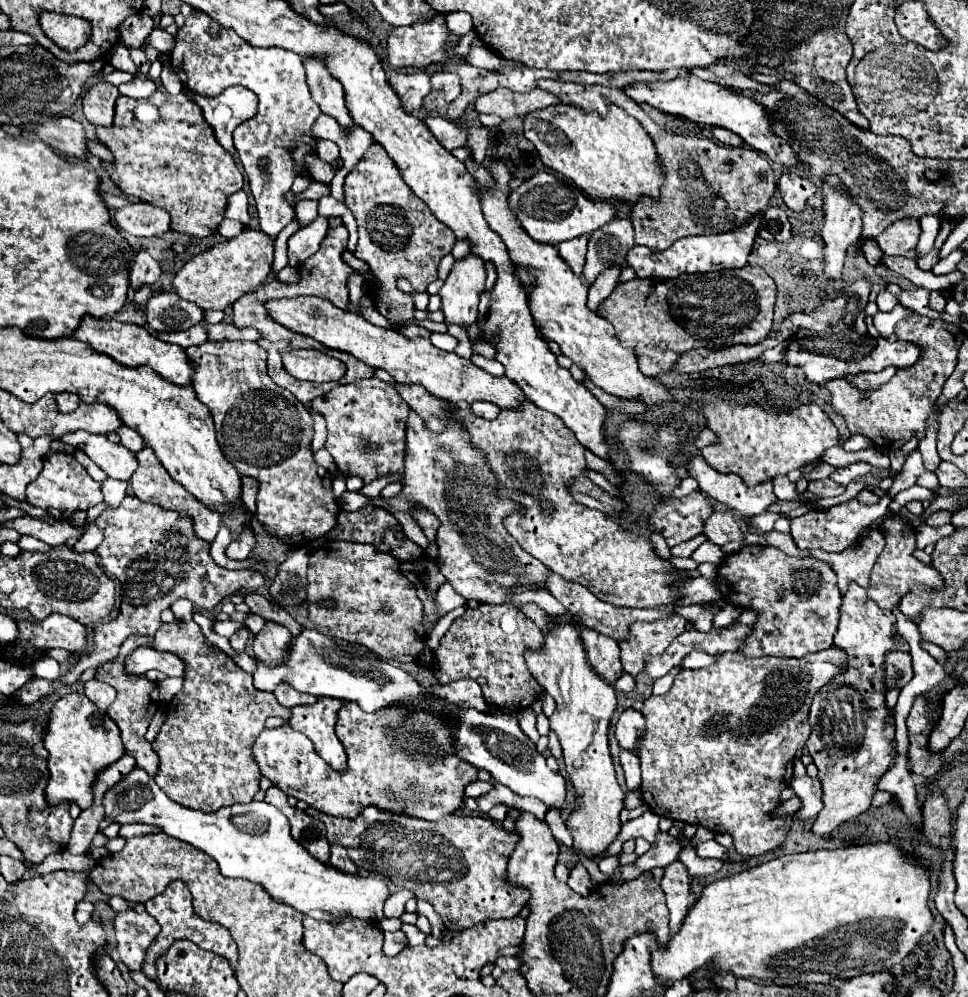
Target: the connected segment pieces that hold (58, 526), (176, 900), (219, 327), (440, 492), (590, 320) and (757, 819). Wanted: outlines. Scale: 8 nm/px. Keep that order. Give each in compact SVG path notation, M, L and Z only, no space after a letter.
M19 517L13 521L7 521L5 527L13 527L17 529L21 535L31 535L47 545L61 545L65 543L69 537L81 537L83 527L73 527L71 523L55 523L55 525L47 525L43 521L31 519L31 517Z
M173 881L161 895L149 899L145 903L145 911L149 915L153 915L157 919L157 923L161 925L161 933L159 937L149 945L147 949L147 957L141 965L141 971L147 975L147 979L151 981L157 981L157 969L155 969L155 963L159 957L163 957L169 949L169 945L177 939L189 939L193 943L197 943L197 947L205 949L205 951L213 951L217 955L223 955L231 965L237 963L237 945L235 941L231 939L229 931L225 931L219 923L211 923L211 921L203 921L201 917L197 917L197 913L193 911L193 905L191 905L191 893L187 889L185 883L181 881Z
M203 323L209 341L257 341L261 335L255 329L237 329L233 323Z
M413 411L405 433L403 491L387 499L387 503L405 513L411 513L413 507L423 507L439 517L437 563L453 589L465 599L511 603L513 589L519 585L547 587L549 569L527 553L503 525L505 517L519 511L519 505L499 495L497 475L489 469L485 453L469 441L469 435L451 423L441 433L433 433L425 429L425 421Z
M503 161L493 163L489 167L491 175L495 177L495 191L483 191L481 189L481 201L483 201L483 213L489 223L489 227L499 233L503 239L509 257L521 265L531 267L531 275L535 281L535 289L529 293L529 309L537 325L543 327L543 335L549 341L555 341L561 347L561 355L569 357L575 365L583 369L583 373L605 393L621 397L621 399L635 399L649 407L663 405L667 401L673 401L673 395L669 393L669 387L663 385L659 379L645 377L639 371L637 355L631 349L619 347L617 335L613 325L597 317L593 311L587 309L587 285L581 277L577 277L569 265L559 257L557 249L553 245L537 243L533 241L515 221L513 213L509 211L507 197L511 193L509 181L513 179L509 169Z
M825 649L819 653L811 653L803 659L783 659L783 657L747 657L741 653L723 653L717 655L717 663L711 665L709 669L681 669L681 673L675 677L673 687L669 693L661 695L661 697L647 697L645 705L641 709L645 721L647 721L647 729L645 729L645 737L639 741L639 747L634 753L640 759L641 771L643 771L643 783L641 783L640 791L643 793L643 801L651 807L653 813L673 819L673 821L683 821L683 823L691 823L691 825L703 825L713 833L729 833L733 837L733 847L739 855L743 857L759 857L767 851L773 851L777 847L781 847L787 839L787 833L791 831L793 825L793 815L779 815L779 817L771 817L773 811L781 805L781 791L789 785L789 779L793 779L793 761L799 749L805 747L805 741L809 739L809 707L811 701L815 697L815 693L827 685L835 675L845 671L845 653L841 649Z

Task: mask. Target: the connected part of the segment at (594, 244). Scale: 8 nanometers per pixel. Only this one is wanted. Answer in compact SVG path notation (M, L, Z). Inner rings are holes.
M613 219L601 229L593 231L593 235L589 237L589 251L583 267L583 277L587 285L591 285L597 275L609 267L629 267L627 251L633 245L633 225L629 219Z

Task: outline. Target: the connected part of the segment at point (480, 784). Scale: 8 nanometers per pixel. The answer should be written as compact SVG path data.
M475 781L475 783L471 783L471 785L467 785L467 789L465 789L465 795L467 797L479 797L479 795L483 795L485 791L491 791L493 789L493 785L491 783L487 783L487 781Z

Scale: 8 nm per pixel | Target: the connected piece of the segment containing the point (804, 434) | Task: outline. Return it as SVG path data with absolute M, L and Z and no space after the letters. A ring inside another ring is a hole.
M699 401L699 413L719 437L719 443L701 449L701 455L719 473L743 477L745 485L759 485L761 481L771 481L777 475L787 475L811 461L819 461L823 451L839 443L837 427L815 403L799 405L791 413L767 413L759 405Z

